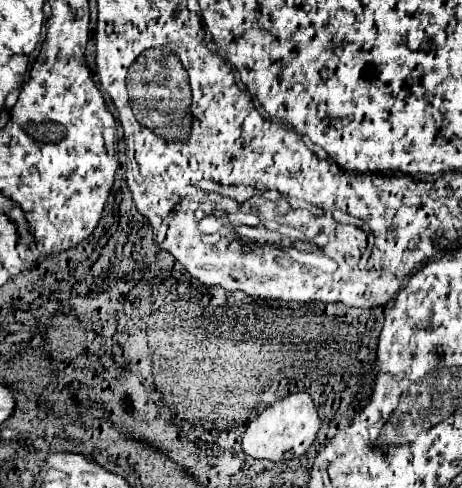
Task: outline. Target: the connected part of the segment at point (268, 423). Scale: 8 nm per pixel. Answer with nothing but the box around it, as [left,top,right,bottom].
[242,393,320,461]

